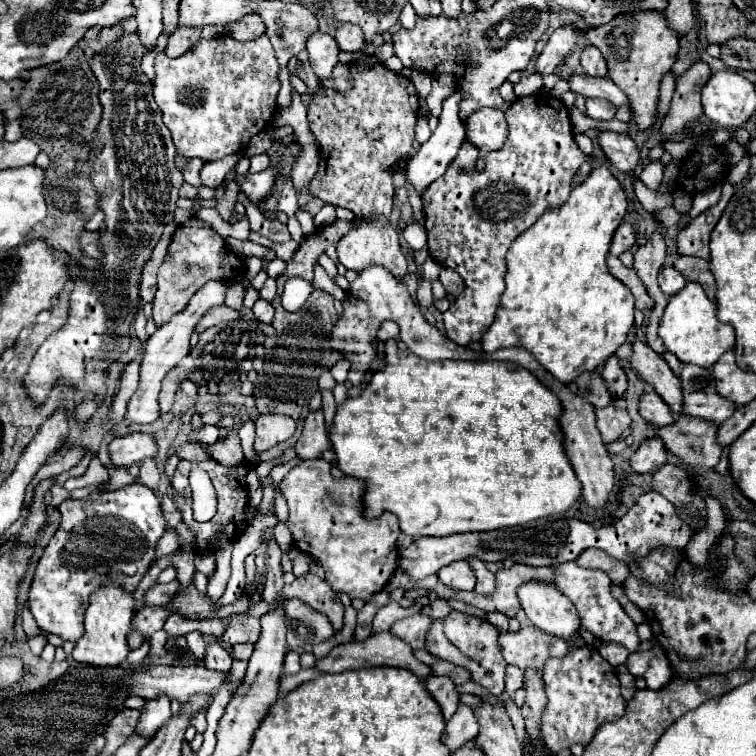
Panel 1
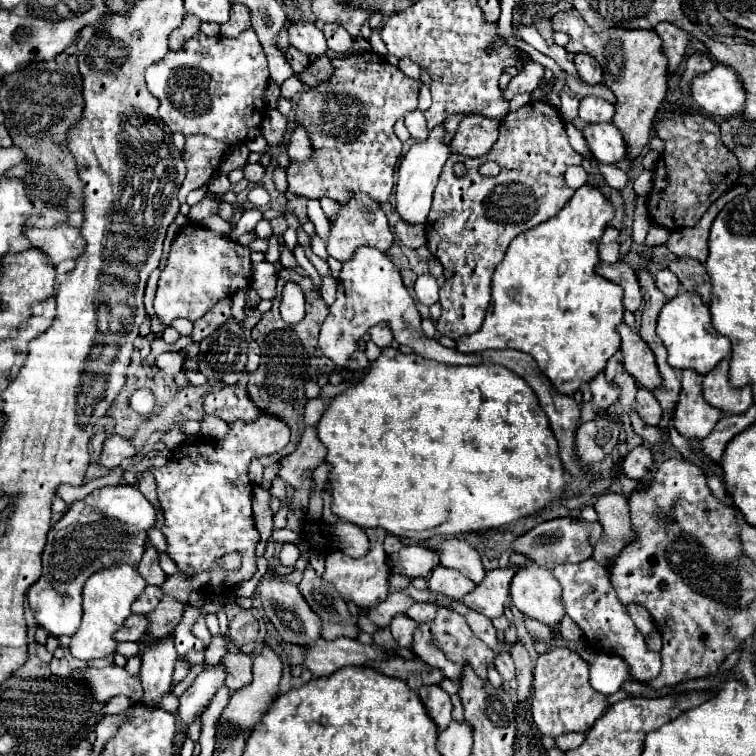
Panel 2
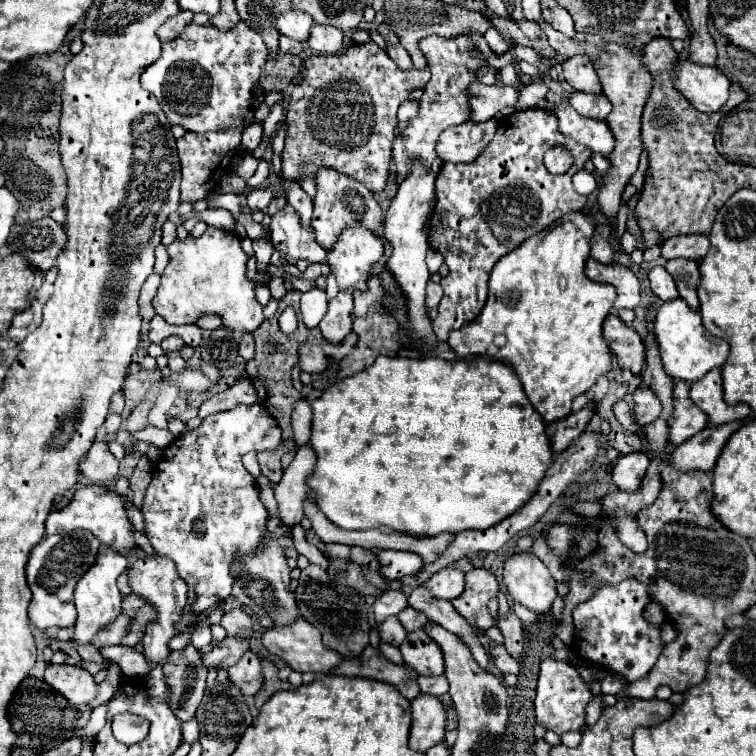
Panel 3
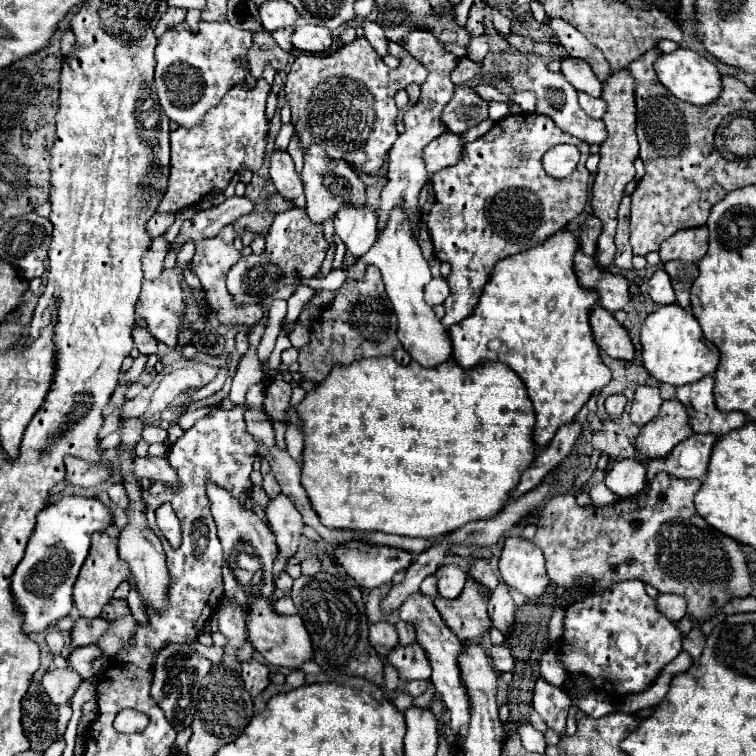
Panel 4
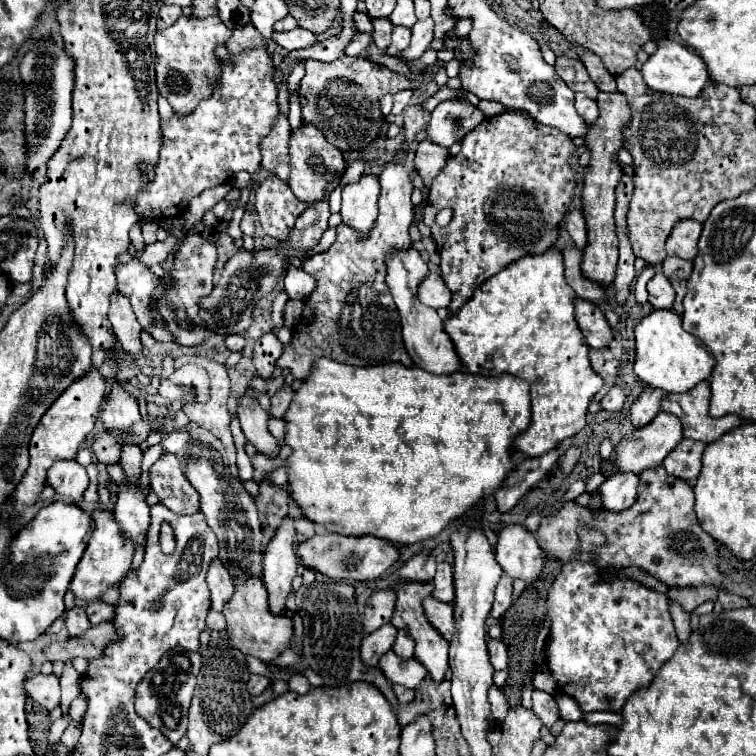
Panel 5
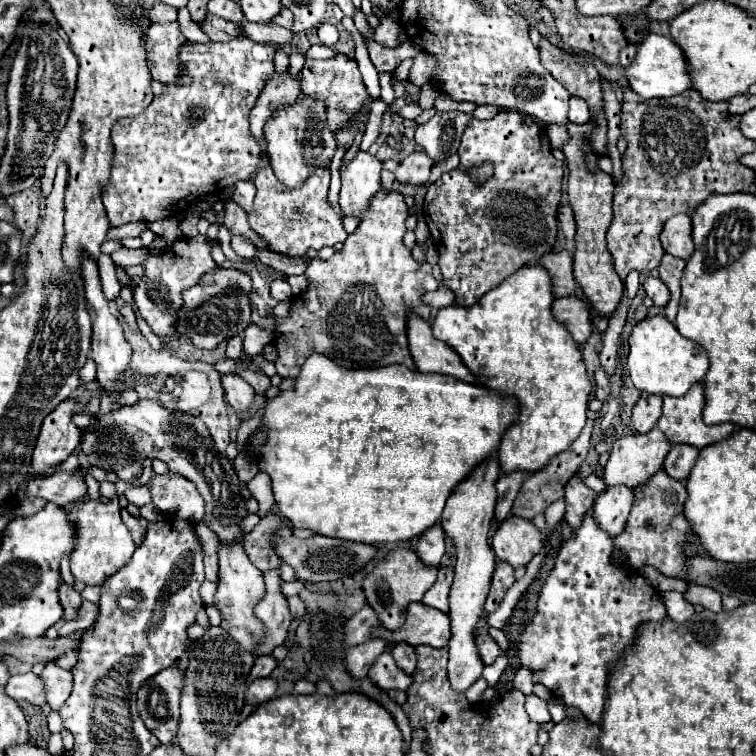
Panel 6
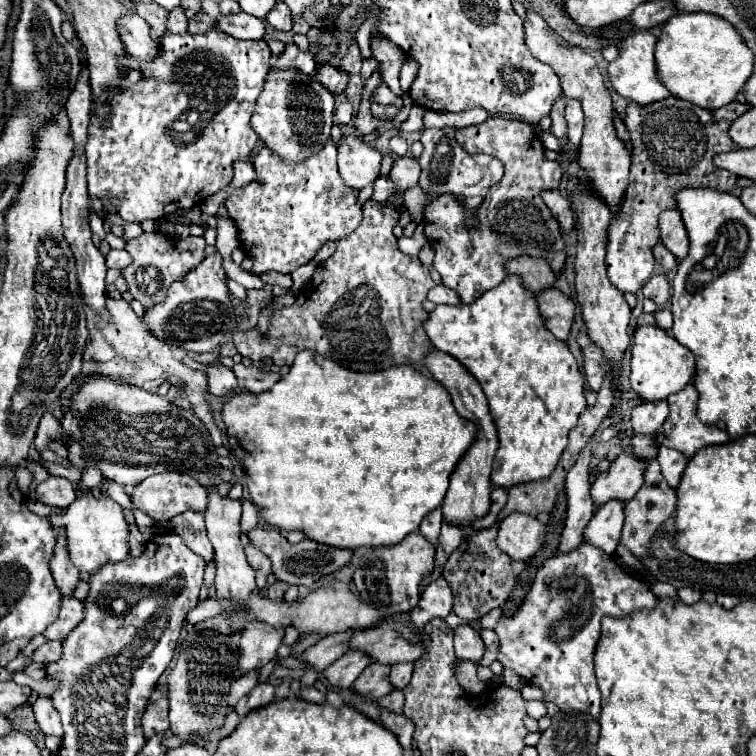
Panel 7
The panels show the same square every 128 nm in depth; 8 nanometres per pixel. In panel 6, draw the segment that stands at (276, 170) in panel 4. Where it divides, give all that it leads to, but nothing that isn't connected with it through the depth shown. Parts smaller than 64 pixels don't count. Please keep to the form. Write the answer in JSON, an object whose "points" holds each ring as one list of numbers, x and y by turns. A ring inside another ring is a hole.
{"points":[[274,72,272,80,264,86,264,92,260,94,260,100,256,100,256,108,252,110,250,116,250,130,256,136,256,140,262,144,262,150,266,150,266,142,264,142,264,122,272,116,274,110,278,110,284,102,288,102,288,98,300,92,300,78,292,78,290,72]]}

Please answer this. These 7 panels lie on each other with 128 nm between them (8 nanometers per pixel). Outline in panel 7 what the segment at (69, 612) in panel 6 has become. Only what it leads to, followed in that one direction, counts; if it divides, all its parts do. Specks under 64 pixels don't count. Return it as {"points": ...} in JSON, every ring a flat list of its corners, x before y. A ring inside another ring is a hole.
{"points":[[60,528,56,534,56,548,54,548,54,558,52,558,52,576,56,580,60,594,72,596,72,590,80,578,78,578,78,568,72,564,70,554,68,554,68,540,66,540,64,528]]}

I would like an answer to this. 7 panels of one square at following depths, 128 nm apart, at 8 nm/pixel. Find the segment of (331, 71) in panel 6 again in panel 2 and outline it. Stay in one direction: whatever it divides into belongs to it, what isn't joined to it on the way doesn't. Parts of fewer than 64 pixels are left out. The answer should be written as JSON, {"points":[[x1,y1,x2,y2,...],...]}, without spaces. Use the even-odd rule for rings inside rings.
{"points":[[374,52,352,54,342,58,332,58,334,74,318,84,316,88,308,88,300,94,296,102,296,126,302,126,312,142,314,154,308,162,290,160,288,174,288,190,294,190,296,196,304,198,322,198,328,196,340,204,350,200,352,192,366,192,378,204,386,202,394,188,394,168,402,152,402,142,394,134,392,126,406,112,418,108,418,92,422,82,408,78,396,66,390,66,384,58],[256,186,248,192,248,202,256,208,264,208,270,202,270,194,262,186]]}

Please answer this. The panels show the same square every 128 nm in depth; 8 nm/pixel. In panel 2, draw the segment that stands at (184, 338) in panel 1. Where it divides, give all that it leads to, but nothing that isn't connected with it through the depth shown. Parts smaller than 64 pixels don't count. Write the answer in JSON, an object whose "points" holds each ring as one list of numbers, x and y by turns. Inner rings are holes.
{"points":[[136,390,132,400,130,400,130,404,142,416,154,414,154,408,156,408,156,402,154,402,154,396,152,396,150,390]]}

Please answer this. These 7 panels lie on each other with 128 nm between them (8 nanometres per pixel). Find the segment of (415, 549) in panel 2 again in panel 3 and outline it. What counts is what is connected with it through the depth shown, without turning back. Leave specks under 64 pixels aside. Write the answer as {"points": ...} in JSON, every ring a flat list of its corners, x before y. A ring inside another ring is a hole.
{"points":[[380,550,376,554,380,562,380,574,386,580,396,580,406,574,416,574,422,568,420,556,414,552,400,552,400,550]]}

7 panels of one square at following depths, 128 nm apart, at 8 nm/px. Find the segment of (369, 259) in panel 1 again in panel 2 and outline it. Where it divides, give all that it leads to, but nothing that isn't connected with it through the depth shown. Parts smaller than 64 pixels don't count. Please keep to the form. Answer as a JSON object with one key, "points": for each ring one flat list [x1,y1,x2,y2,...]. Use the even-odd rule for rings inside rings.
{"points":[[352,196,348,204,340,204,340,210,334,218,330,218,330,236,326,242,326,250,336,260,348,260,358,246,374,246,382,252,388,252,394,242,394,234,388,228,388,220,384,210,370,196]]}

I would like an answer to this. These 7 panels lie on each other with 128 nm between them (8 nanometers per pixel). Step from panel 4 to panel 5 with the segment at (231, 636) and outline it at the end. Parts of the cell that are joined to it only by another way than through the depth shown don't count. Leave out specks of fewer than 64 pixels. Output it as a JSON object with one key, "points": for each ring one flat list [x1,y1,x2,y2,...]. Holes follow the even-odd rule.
{"points":[[216,556,216,560,212,560,212,564,208,568,206,582,208,582,210,594,212,594,212,610,222,612,224,604,232,596,232,576,220,556]]}

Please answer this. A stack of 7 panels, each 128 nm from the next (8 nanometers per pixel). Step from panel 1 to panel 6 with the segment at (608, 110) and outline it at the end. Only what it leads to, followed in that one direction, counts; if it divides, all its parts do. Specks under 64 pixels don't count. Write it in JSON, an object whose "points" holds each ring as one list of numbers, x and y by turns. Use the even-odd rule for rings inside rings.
{"points":[[572,96,570,98,570,110,568,110,568,120,574,124,586,124,590,120,590,112,588,112,588,104,582,98]]}

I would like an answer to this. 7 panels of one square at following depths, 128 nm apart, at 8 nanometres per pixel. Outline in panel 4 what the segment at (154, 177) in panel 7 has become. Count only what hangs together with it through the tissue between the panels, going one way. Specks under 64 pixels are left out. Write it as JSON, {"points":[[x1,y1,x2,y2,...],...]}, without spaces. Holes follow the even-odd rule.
{"points":[[258,78,254,86,246,82,230,88,224,100,204,120,192,128,178,128,170,132,170,178,166,194,158,204,158,212,180,212,194,206,216,188,226,188,232,176,244,166,250,172,260,170,264,162,264,148,268,142,270,122,266,118,266,98,270,86]]}

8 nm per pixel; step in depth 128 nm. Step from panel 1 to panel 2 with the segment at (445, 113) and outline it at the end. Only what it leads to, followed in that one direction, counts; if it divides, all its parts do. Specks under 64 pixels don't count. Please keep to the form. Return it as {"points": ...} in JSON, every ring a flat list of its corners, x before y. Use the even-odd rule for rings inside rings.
{"points":[[434,128,432,134,424,142,414,144,408,150,408,154,404,156,404,160,400,162,398,182,396,182,396,212,400,214,400,218,406,224,426,222,426,216,428,216,430,204,432,204,434,186,438,184,438,176,440,176,448,156,450,156,450,146,444,142,444,130]]}

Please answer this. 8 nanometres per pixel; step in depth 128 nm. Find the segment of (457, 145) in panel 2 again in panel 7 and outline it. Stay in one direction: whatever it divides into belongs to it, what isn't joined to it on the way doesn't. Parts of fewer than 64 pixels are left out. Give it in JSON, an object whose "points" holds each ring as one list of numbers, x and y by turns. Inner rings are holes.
{"points":[[396,158,388,178,402,190,408,190,412,186,416,186,418,182,418,176,420,176,420,164,416,158]]}

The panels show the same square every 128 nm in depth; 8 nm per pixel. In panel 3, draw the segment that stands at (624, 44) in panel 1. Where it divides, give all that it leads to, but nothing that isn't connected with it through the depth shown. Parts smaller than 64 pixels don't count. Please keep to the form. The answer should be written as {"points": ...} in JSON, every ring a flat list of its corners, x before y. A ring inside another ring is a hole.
{"points":[[544,18,538,20,538,26,542,28,542,32,546,34,550,46,564,54,566,58,574,56,574,54,586,54,596,72,598,72,598,78,602,82,602,92,606,94,606,98,612,102,612,112,608,114,606,122,614,134,614,140,616,140,616,146,614,146,614,152,610,152,608,156,608,162,610,162,610,168,608,172,602,176,602,186,598,190,598,206,600,206,600,212,612,222,616,218,616,212,622,204,622,192,626,188,626,184,630,182,632,174,636,172,638,168,638,158,642,154,642,142,640,142,640,118,642,118,642,110,644,110,644,104,650,96,650,90,652,90,652,76,650,72,642,66,640,58,642,58,642,52,632,52,630,48,624,48,624,46,618,46,618,44,608,44,604,42,600,36,596,34,576,34,576,38,568,38,564,36,562,32,556,32]]}

